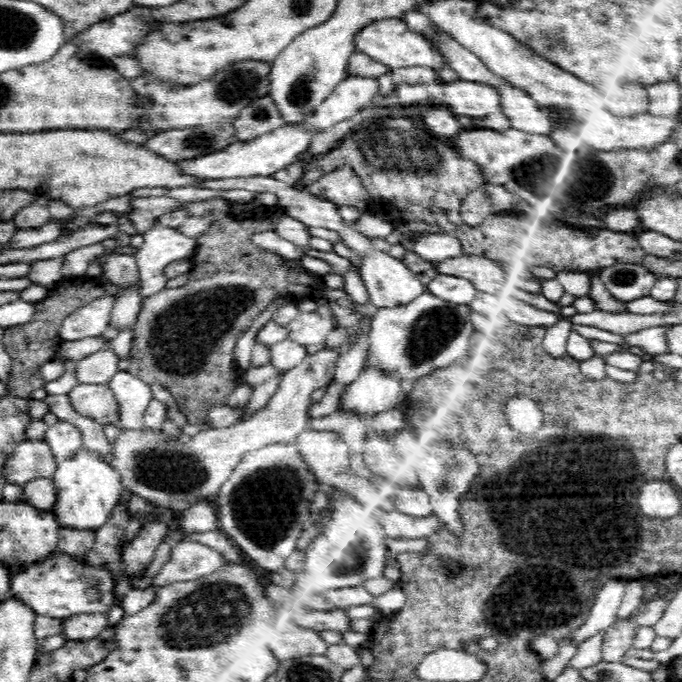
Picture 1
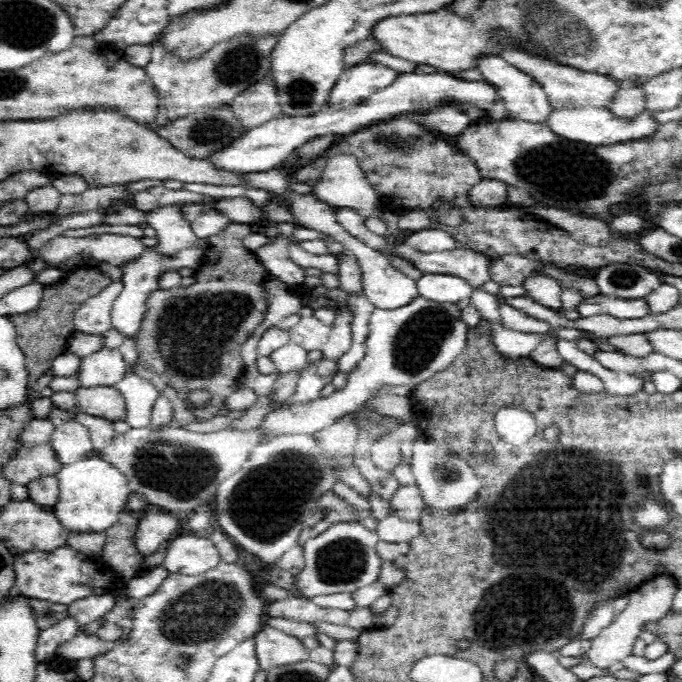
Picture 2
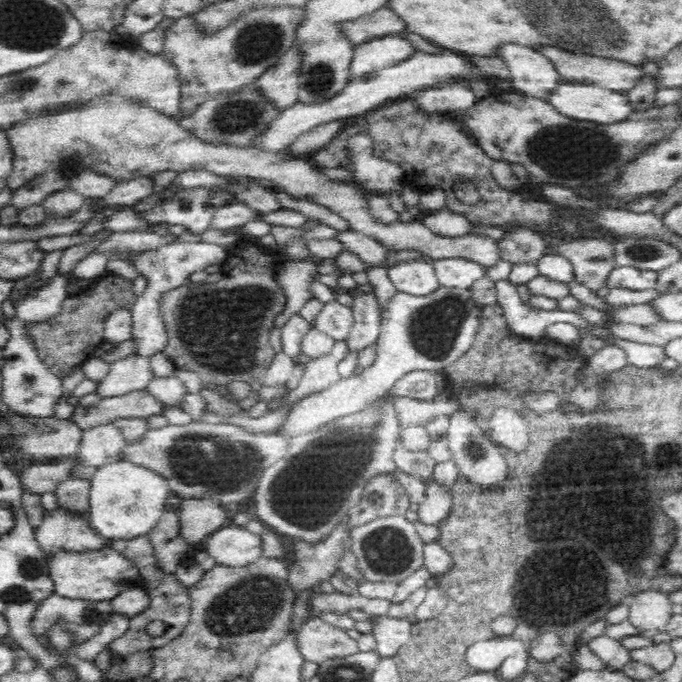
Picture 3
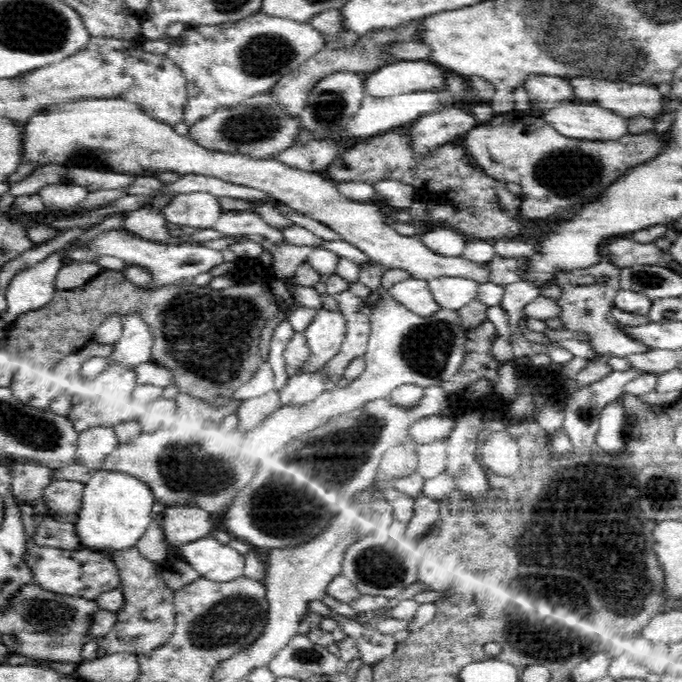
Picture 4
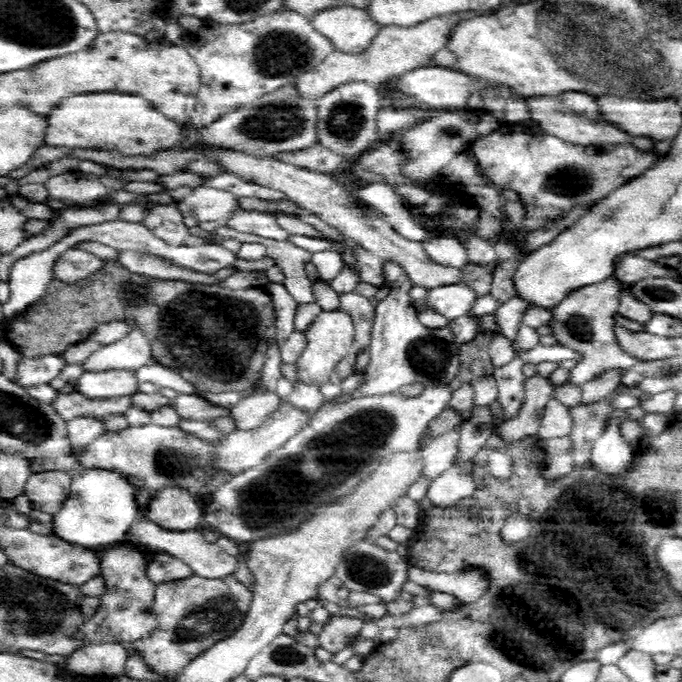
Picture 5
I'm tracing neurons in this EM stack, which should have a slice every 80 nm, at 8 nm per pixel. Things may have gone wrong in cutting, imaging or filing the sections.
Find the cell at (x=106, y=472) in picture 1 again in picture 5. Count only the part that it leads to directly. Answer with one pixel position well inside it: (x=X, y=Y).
(x=102, y=506)

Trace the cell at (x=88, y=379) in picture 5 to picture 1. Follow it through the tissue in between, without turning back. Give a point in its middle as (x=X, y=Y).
(x=98, y=368)

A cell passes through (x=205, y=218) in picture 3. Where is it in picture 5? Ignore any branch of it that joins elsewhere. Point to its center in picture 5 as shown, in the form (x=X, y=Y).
(x=208, y=205)

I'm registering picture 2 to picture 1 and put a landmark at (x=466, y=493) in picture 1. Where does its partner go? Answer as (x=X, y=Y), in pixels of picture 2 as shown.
(x=459, y=506)

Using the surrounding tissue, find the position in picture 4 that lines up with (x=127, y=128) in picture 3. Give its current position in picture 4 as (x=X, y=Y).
(x=130, y=134)

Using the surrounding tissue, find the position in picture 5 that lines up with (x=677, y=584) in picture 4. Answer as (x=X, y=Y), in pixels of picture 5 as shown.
(x=673, y=599)

